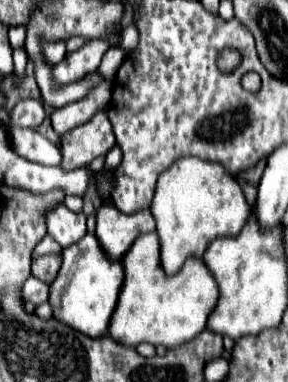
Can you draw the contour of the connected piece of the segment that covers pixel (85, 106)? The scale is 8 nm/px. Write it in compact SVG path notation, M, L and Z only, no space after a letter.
M106 80L106 82L98 84L86 98L66 104L62 108L56 108L50 114L54 132L64 134L64 132L84 124L86 120L90 120L98 110L102 110L102 106L106 106L106 102L110 102L110 90L112 90L112 82Z

